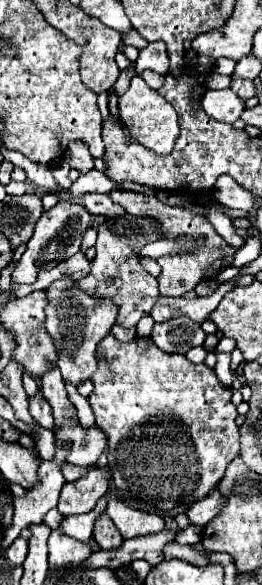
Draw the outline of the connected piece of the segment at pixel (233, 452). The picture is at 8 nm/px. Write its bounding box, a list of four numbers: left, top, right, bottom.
[87,335,241,519]

